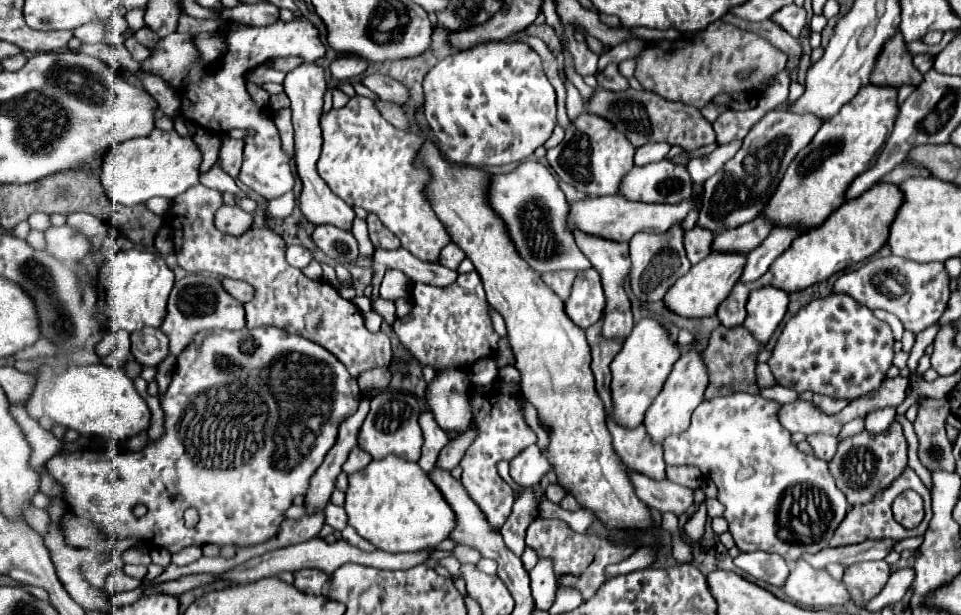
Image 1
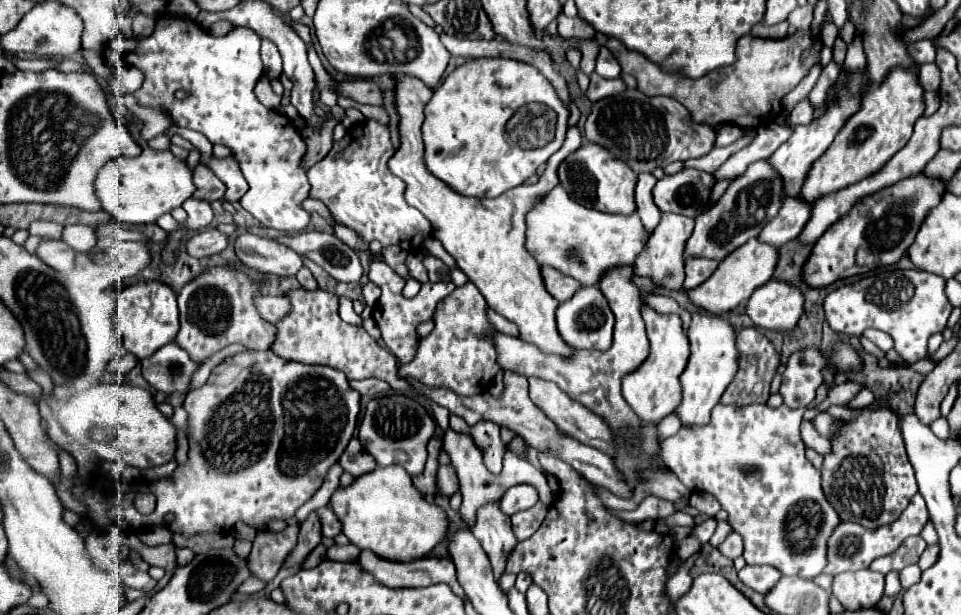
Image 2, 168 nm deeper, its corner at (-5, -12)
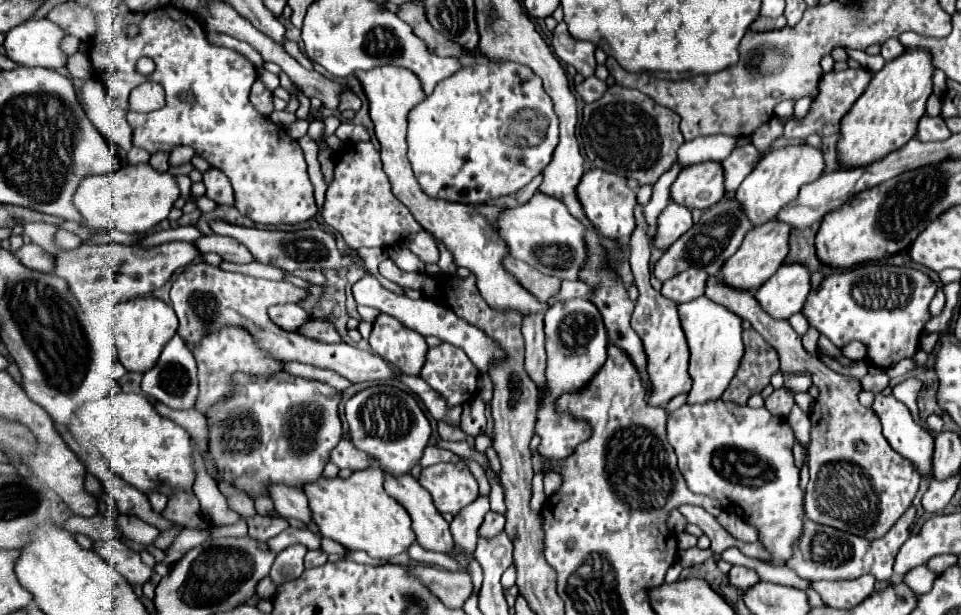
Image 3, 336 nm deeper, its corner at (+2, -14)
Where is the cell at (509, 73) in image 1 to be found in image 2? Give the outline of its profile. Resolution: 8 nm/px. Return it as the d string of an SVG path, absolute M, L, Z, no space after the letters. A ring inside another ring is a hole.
M478 58L468 60L462 66L458 66L454 72L450 72L444 82L434 90L432 100L424 108L424 124L422 124L422 138L424 138L424 164L426 168L440 178L444 184L448 184L452 190L456 190L462 196L474 196L474 198L496 198L502 192L516 188L524 184L540 164L544 164L562 144L566 136L566 124L568 124L568 108L564 102L556 96L554 86L530 64L522 60L510 60L510 58ZM530 102L540 102L552 108L558 114L556 122L556 136L550 144L542 148L530 148L522 150L518 146L510 146L504 138L504 126L512 118L512 114Z

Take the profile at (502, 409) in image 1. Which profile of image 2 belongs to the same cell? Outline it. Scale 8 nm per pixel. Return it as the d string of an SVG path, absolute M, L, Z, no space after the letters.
M492 502L492 506L484 506L484 510L480 510L472 534L476 534L476 538L484 546L494 570L496 584L500 584L506 560L514 552L518 538L512 532L510 518L504 518L504 514L500 514L498 502Z

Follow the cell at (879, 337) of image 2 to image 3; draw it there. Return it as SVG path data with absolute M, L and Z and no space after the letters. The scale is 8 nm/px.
M853 340L843 348L843 356L849 360L861 360L861 358L865 358L865 352L867 352L867 348L865 348L865 344L859 344L859 340Z

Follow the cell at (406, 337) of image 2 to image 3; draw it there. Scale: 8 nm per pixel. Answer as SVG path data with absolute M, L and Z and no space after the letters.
M385 314L377 316L377 324L373 324L373 332L369 336L369 346L399 372L415 376L419 374L427 354L427 344L421 334Z

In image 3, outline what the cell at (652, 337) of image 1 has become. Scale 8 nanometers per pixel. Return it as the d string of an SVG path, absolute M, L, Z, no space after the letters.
M637 204L635 208L635 220L637 228L633 230L633 236L629 238L629 264L635 276L635 286L639 288L639 298L635 302L635 312L631 316L631 326L637 332L637 336L643 342L645 354L647 354L647 378L651 382L651 390L647 392L647 404L649 406L663 406L673 396L685 394L691 388L691 378L687 372L689 364L689 348L685 342L685 334L679 324L679 316L675 310L675 302L669 298L663 298L657 290L653 290L649 282L649 256L651 256L651 236L647 234L647 220L643 214L643 206Z

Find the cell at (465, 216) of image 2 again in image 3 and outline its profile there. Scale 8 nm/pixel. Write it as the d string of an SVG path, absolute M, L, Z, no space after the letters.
M379 66L373 70L361 70L355 72L357 78L361 80L365 94L369 98L369 114L375 124L375 134L381 142L381 160L383 160L383 170L389 176L393 194L409 206L411 214L415 220L427 230L435 240L443 242L449 252L453 252L453 260L457 268L467 268L475 278L477 278L477 288L483 296L483 300L493 308L493 310L513 310L519 312L521 316L525 314L535 314L535 312L545 312L549 308L547 302L539 302L531 292L521 288L517 284L515 276L511 272L505 272L503 260L509 256L509 250L505 248L503 240L497 240L497 244L489 244L487 238L491 232L495 232L497 216L505 212L507 208L495 206L495 204L457 204L457 202L447 202L447 200L437 200L433 196L427 196L419 182L415 180L411 172L411 164L407 160L407 114L411 108L415 108L417 102L423 102L427 96L421 88L421 82L417 76L405 68L397 66Z

